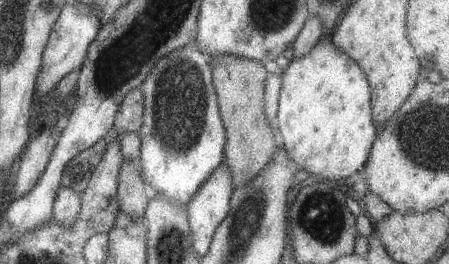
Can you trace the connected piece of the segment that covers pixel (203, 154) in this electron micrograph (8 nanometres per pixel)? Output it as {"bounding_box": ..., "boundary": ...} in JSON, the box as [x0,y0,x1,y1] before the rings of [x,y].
{"bounding_box":[138,44,227,207],"boundary":[[[196,44],[177,48],[156,62],[140,89],[145,94],[143,123],[139,130],[141,153],[138,158],[143,177],[151,186],[151,191],[155,191],[156,194],[162,193],[186,207],[188,201],[197,194],[198,188],[209,178],[210,173],[225,160],[227,138],[213,83],[213,70],[209,63],[209,56],[199,51]]]}

